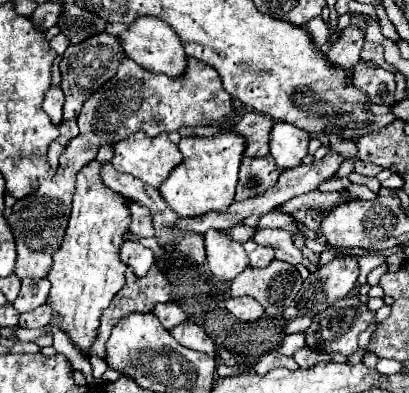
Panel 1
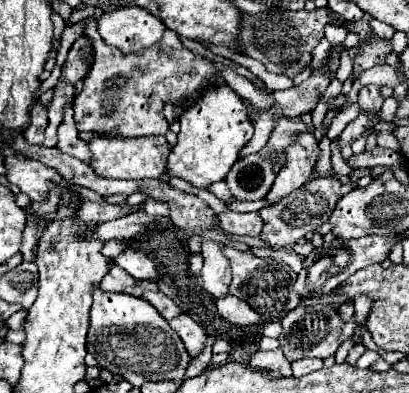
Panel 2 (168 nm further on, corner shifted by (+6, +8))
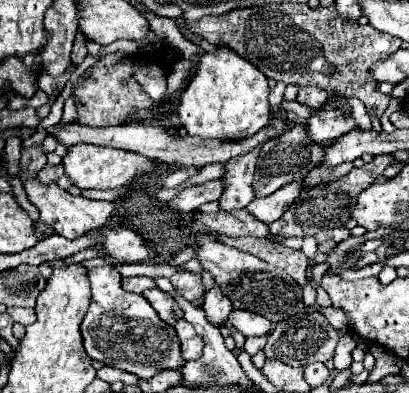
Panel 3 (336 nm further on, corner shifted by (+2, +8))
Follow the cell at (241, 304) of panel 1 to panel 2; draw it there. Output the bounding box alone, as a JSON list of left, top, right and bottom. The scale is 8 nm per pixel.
[216,294,260,328]

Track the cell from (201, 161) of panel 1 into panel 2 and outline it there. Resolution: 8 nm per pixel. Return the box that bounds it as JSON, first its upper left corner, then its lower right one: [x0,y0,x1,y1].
[166,84,254,188]

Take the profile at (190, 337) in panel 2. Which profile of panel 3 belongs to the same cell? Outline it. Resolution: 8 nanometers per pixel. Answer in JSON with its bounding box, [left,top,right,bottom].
[174,318,204,360]

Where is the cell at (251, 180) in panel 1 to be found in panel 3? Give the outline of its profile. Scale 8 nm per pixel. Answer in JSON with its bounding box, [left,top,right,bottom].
[254,126,322,198]

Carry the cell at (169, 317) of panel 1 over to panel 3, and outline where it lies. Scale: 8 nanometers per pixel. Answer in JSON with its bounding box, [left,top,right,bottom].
[142,288,182,326]

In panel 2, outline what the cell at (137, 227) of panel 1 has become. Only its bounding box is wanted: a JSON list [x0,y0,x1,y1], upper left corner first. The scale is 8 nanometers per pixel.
[144,198,170,216]

